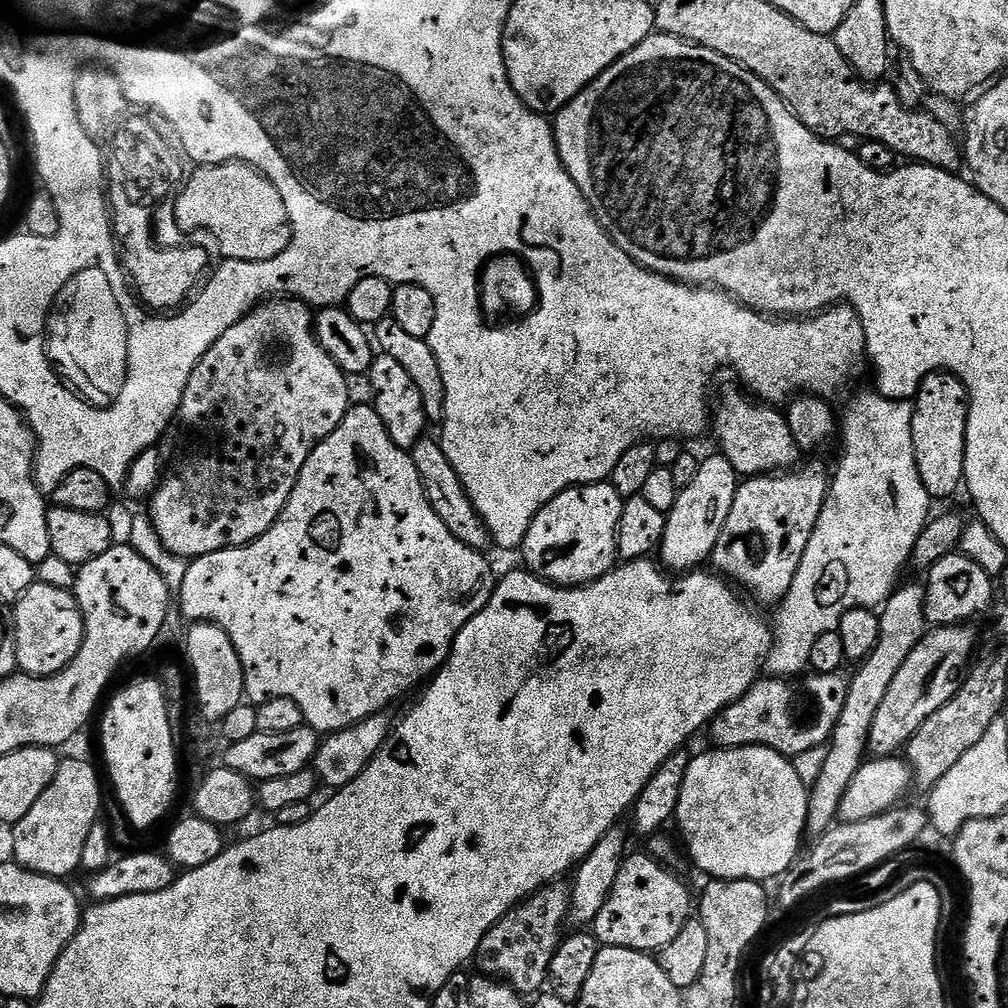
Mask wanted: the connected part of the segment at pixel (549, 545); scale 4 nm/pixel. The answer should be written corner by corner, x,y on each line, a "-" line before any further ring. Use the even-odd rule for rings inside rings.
610,482
579,484
577,488
567,488
562,494
558,494
558,498
542,506
534,522
530,522
522,545
523,567
534,575
541,576
549,584
562,588
579,588
600,580
618,564
616,535
618,534
618,518
622,518
624,502
625,497
620,496

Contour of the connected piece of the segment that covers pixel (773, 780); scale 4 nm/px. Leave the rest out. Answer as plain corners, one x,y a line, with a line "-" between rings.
750,746
749,748
726,748
723,750
711,750
704,752
701,756
693,755
688,762
686,770
686,782
682,782
682,798
678,798
678,810
676,811
675,827
680,827
680,836
688,847
688,856
705,872
705,877
713,880
758,880
761,882
775,881
783,877
784,873
796,863
801,855
800,839
805,839
808,826
808,793
809,785
804,784
800,772
795,768
789,757
783,756
781,752
775,752
769,748

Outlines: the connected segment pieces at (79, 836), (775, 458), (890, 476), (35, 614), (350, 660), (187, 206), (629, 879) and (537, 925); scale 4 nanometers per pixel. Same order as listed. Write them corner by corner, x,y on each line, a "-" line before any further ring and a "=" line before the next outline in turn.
61,759
54,774
54,782
50,782
50,786
42,790
42,798
38,798
34,806
30,806
26,818
22,818
13,827
15,863
28,872
49,876
55,880
64,880
71,872
79,873
86,838
90,838
90,830
100,819
100,776
96,773
95,766
84,760
=
740,392
726,393
720,405
717,408
715,405
714,432
716,428
719,455
726,457
740,478
771,476
781,470
795,469
801,463
802,453
798,442
794,442
794,434
790,434
787,415
767,402
744,400
745,393
=
872,390
862,393
842,412
842,440
843,436
840,524
822,522
814,534
810,534
810,546
806,546
806,554
802,554
802,566
798,566
798,574
779,605
776,620
774,616
774,643
763,667
772,678
799,677
808,668
814,642
818,642
822,634
837,631
842,614
855,608
879,609
896,591
900,571
909,567
915,542
930,521
930,497
926,486
922,486
922,478
918,478
918,462
914,462
912,404
909,401
887,400
=
33,582
30,590
17,600
10,616
14,629
16,663
21,673
29,676
52,676
78,654
84,637
84,616
75,595
54,586
=
357,404
349,407
339,426
313,450
310,458
306,458
306,466
302,466
302,474
298,474
298,482
282,514
266,534
240,548
199,556
185,567
188,569
180,580
180,612
188,622
207,622
226,630
242,662
245,697
253,705
258,706
270,698
290,698
290,702
295,702
298,710
302,710
307,727
317,734
331,734
385,711
389,707
387,704
394,703
411,688
419,689
429,677
439,672
447,662
454,638
458,638
462,626
488,605
496,589
497,573
492,573
492,564
484,555
483,551
466,546
450,534
446,522
434,514
434,506
430,506
426,498
411,451
394,446
390,434
386,434
386,426
382,426
382,418
378,418
371,404
=
231,159
227,162
199,164
194,162
192,182
186,194
174,200
172,222
180,236
196,236
198,229
204,229
219,244
219,250
227,261
268,261
284,252
292,241
292,227
288,225
288,211
285,202
274,184
266,175
260,173
258,166
244,164
241,160
=
647,854
641,856
625,855
624,865
618,870
618,878
614,878
614,890
610,890
610,898
606,898
606,906
602,906
598,918
591,931
605,948
629,948
635,952
649,954
659,953
661,948
670,946
678,934
682,934
682,926
694,912
694,896
688,893
688,888
661,861
=
557,882
541,888
507,912
484,935
474,957
475,963
480,963
479,971
483,975
503,980
521,994
539,993
547,985
550,958
554,958
558,950
568,918
570,892
562,885

